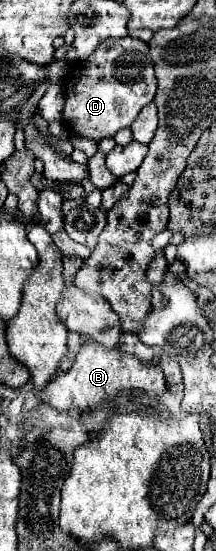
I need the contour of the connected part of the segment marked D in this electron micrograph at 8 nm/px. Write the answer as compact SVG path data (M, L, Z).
M129 36L105 40L87 62L71 72L63 88L63 120L73 132L95 142L115 136L121 128L131 126L139 110L155 98L157 80L153 72L153 60L149 56L149 46L143 40Z

